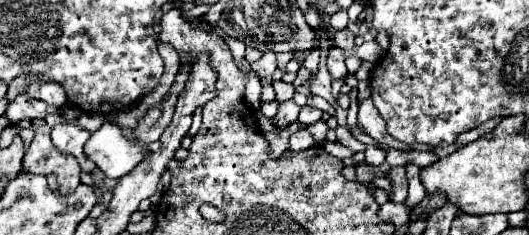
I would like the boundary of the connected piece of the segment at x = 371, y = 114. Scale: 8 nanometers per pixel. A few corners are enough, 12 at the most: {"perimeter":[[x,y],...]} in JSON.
{"perimeter":[[371,99],[361,101],[357,125],[375,141],[411,151],[387,133],[385,121]]}

